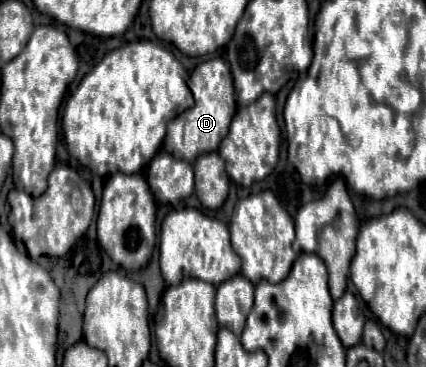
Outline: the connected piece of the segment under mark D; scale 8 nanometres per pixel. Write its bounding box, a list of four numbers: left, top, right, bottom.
[163,57,237,163]

